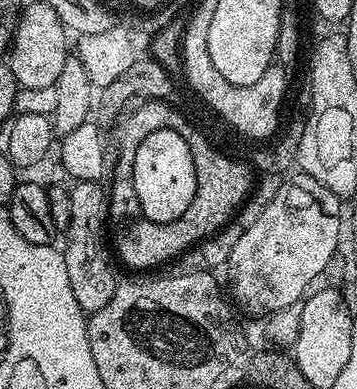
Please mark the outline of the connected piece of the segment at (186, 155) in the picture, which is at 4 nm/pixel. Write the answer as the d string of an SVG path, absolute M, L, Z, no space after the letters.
M157 129L140 142L132 165L132 177L135 178L141 218L153 223L176 221L196 197L196 165L188 141L172 129Z

